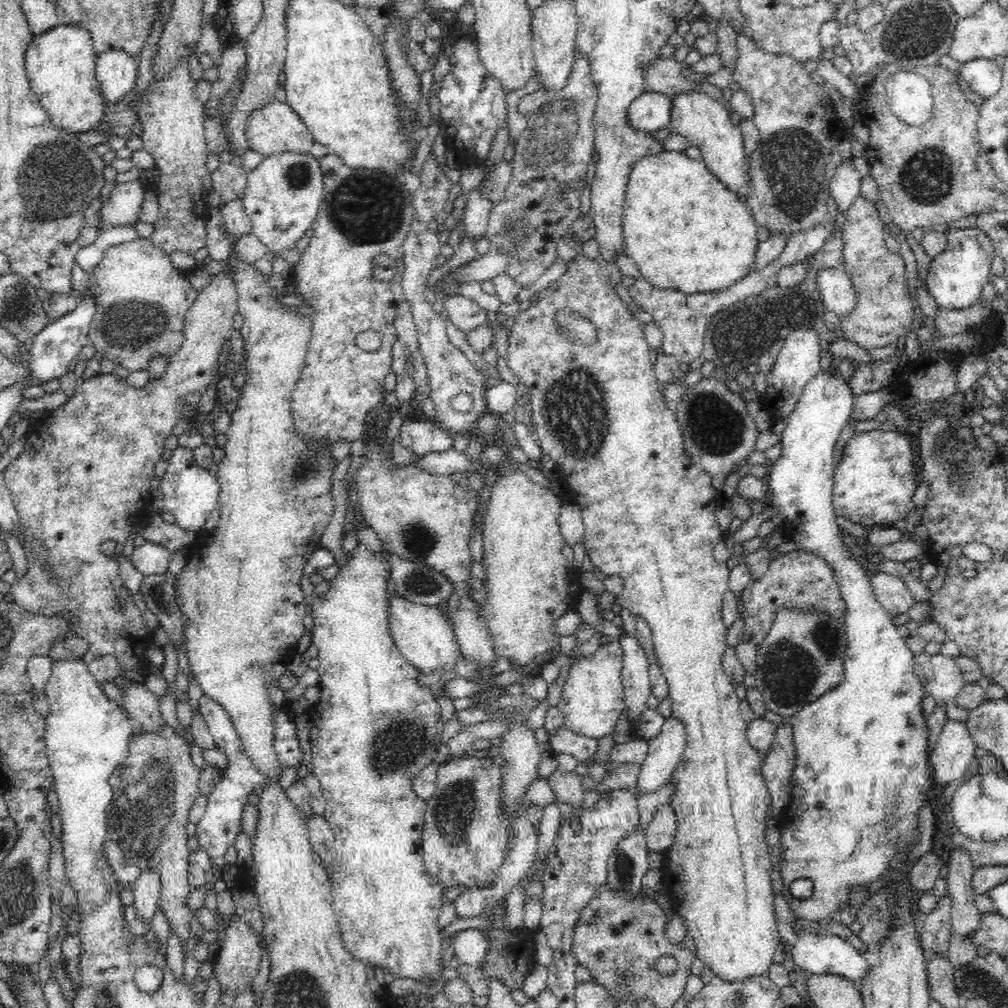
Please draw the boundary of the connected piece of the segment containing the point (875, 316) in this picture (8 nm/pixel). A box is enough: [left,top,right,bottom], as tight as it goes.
[834,194,916,352]

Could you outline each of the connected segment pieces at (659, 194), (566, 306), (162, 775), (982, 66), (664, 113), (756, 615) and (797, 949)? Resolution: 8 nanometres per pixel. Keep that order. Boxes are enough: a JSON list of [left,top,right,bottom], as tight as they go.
[[621,151,759,295],[508,255,781,981],[106,723,202,958],[960,60,1003,100],[629,90,672,132],[741,550,846,646],[792,930,870,984]]

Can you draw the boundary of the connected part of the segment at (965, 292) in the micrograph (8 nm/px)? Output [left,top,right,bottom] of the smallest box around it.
[926,228,995,310]

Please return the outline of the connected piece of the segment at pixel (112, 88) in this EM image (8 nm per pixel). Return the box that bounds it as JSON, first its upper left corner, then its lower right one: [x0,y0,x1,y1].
[97,50,136,105]

